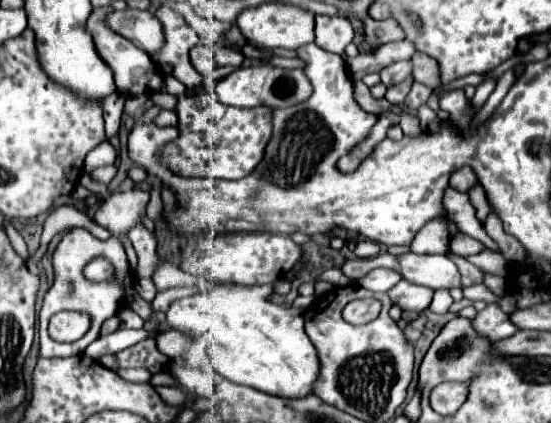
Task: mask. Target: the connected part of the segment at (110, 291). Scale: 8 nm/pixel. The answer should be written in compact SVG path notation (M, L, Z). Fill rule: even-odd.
M72 228L64 234L64 238L60 240L56 252L54 252L54 258L52 258L52 264L54 264L54 284L50 286L50 290L46 292L44 296L44 306L40 310L40 354L46 356L46 358L52 358L52 356L72 356L72 354L82 354L86 350L86 346L90 342L94 342L100 334L100 326L104 320L108 320L110 316L116 314L118 310L118 304L124 300L124 290L120 286L116 286L114 282L100 282L100 284L94 284L94 282L86 282L86 278L82 276L82 268L86 266L86 262L90 262L94 256L104 256L108 258L114 268L116 268L116 276L124 282L124 284L132 284L134 278L130 274L130 268L128 268L126 253L122 250L122 253L118 253L118 240L112 236L108 240L98 240L94 238L88 230L84 228ZM60 310L80 310L80 312L88 312L92 316L92 326L90 330L78 340L78 342L70 342L70 344L62 344L62 342L56 342L48 336L48 320L52 314L60 312Z

